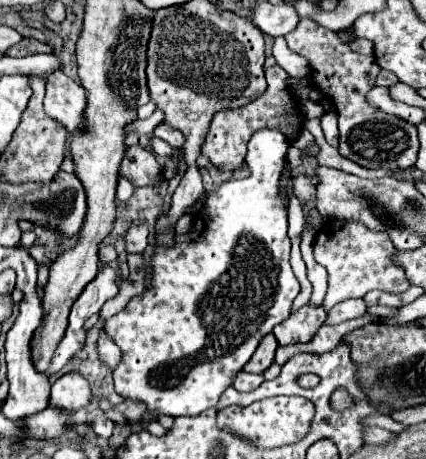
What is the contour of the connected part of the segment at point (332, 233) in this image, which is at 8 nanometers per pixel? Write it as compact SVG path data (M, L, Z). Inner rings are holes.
M328 221L322 225L320 235L314 241L314 259L328 271L328 291L322 307L328 311L324 325L340 325L348 319L362 317L366 313L366 303L362 299L368 291L380 289L386 293L404 293L410 287L404 271L396 267L388 255L394 251L388 235L378 231L368 231L362 223ZM342 301L342 303L340 303ZM338 303L338 305L336 305Z

